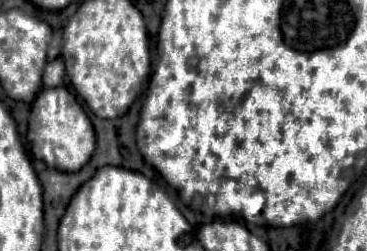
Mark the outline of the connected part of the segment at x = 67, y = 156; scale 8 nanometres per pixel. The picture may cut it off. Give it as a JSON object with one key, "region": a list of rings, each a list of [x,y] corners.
{"region":[[[64,86],[42,88],[37,94],[28,122],[28,142],[32,154],[38,160],[44,160],[48,168],[60,172],[78,172],[90,160],[96,146],[90,118],[86,116],[74,94],[70,94]]]}

